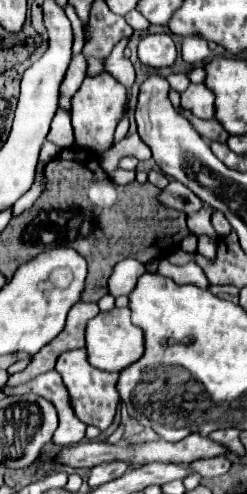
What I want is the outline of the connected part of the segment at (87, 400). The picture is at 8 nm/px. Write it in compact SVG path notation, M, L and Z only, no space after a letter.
M78 348L72 352L64 352L64 356L60 356L60 360L56 362L56 370L62 376L70 398L72 398L72 408L74 414L84 422L84 424L92 424L100 430L106 430L116 414L116 406L120 402L120 396L116 392L116 380L118 374L116 372L104 372L98 368L92 368L86 360L86 350Z

